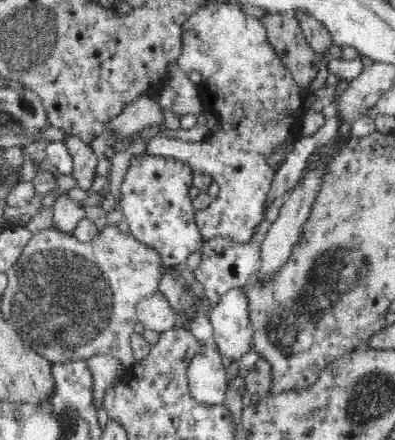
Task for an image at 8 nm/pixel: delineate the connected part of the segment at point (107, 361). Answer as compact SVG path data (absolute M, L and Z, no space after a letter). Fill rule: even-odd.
M107 354L91 356L91 359L86 359L86 362L93 378L95 409L98 411L102 407L107 387L115 379L128 373L129 369L123 366L115 356Z

